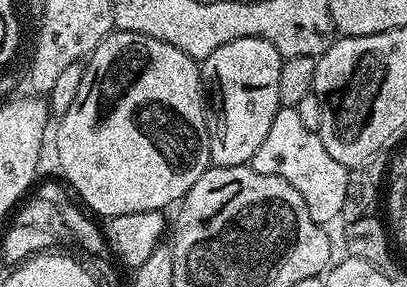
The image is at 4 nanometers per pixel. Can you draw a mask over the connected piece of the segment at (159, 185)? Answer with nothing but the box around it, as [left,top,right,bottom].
[56,31,212,219]

